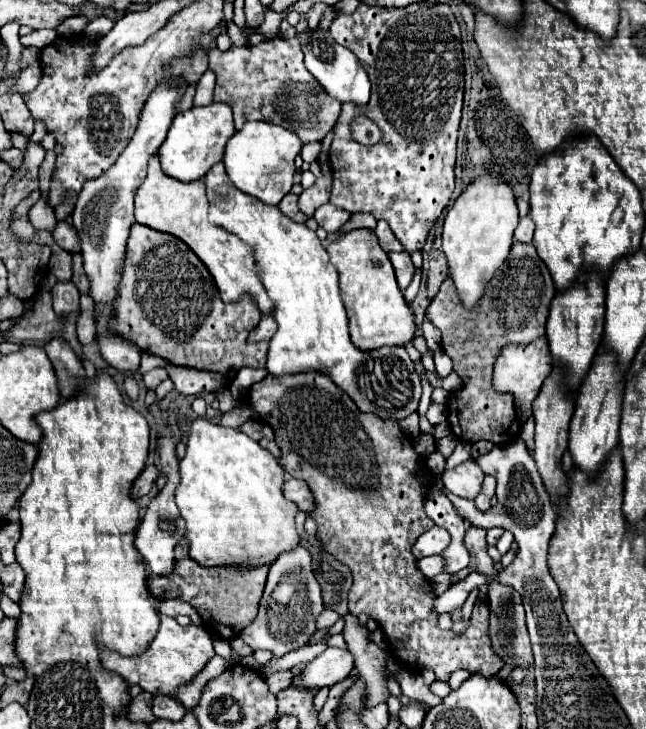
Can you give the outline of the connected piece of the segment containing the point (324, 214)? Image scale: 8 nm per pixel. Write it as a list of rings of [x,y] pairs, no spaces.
[[[326,203],[326,205],[322,205],[320,209],[316,209],[314,219],[316,219],[318,225],[324,227],[328,233],[336,233],[336,231],[350,219],[350,213],[344,211],[344,209],[334,207],[332,203]]]

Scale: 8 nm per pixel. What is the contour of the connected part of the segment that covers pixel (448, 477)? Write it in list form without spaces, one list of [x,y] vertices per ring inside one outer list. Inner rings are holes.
[[[468,459],[466,463],[458,465],[456,469],[444,471],[442,481],[444,481],[446,489],[452,491],[454,495],[464,497],[464,499],[474,499],[480,493],[480,487],[482,487],[482,481],[484,481],[484,473],[478,467],[478,463]]]

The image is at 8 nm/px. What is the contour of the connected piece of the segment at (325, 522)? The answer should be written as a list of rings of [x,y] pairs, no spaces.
[[[320,371],[282,375],[282,379],[268,375],[264,381],[254,383],[254,387],[246,391],[246,401],[260,417],[260,421],[272,427],[274,439],[282,451],[280,465],[292,477],[306,481],[314,493],[316,509],[310,513],[310,517],[314,517],[318,523],[316,539],[322,543],[324,551],[334,555],[340,563],[348,565],[354,575],[348,601],[350,613],[364,613],[374,617],[380,623],[388,639],[390,653],[396,657],[396,661],[418,669],[432,669],[438,681],[448,681],[450,673],[458,669],[480,673],[484,677],[496,675],[504,663],[498,659],[498,655],[494,655],[494,649],[490,647],[490,637],[486,631],[486,605],[474,605],[470,625],[462,635],[442,631],[438,627],[438,615],[432,613],[436,595],[430,581],[416,567],[416,559],[412,555],[412,541],[434,527],[434,521],[424,513],[424,493],[428,491],[430,475],[416,475],[420,471],[420,457],[412,449],[412,441],[402,433],[398,423],[358,411],[356,403],[340,387],[336,387],[328,375],[322,375]]]

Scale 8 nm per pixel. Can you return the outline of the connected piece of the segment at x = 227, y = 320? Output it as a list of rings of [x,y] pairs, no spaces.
[[[140,223],[132,227],[122,283],[114,301],[114,315],[110,321],[110,327],[116,335],[136,343],[142,351],[158,355],[174,365],[216,371],[226,377],[230,369],[266,365],[268,343],[246,343],[246,335],[260,323],[260,317],[262,315],[250,297],[238,303],[222,303],[212,275],[208,273],[204,263],[194,255],[194,251],[178,237],[154,231]]]

